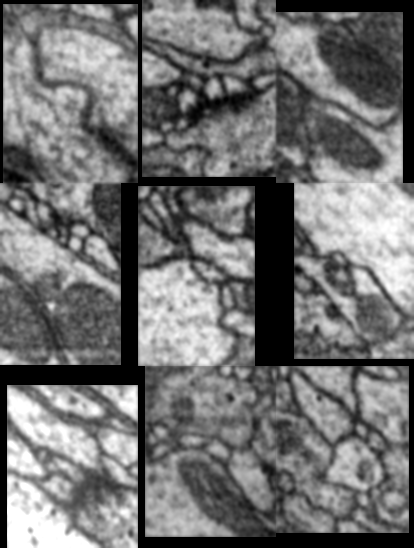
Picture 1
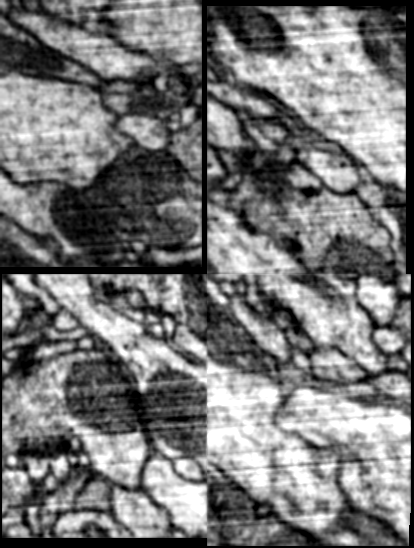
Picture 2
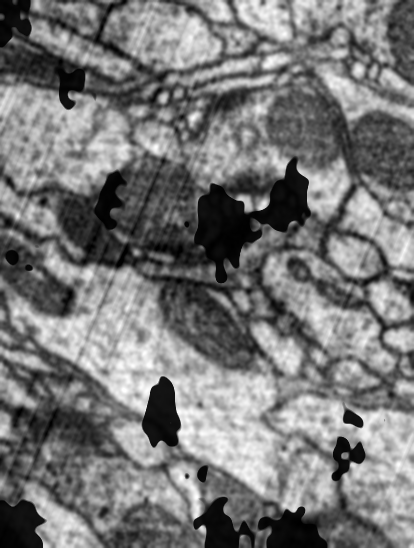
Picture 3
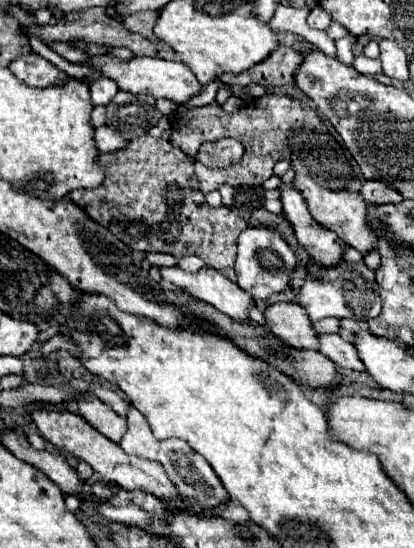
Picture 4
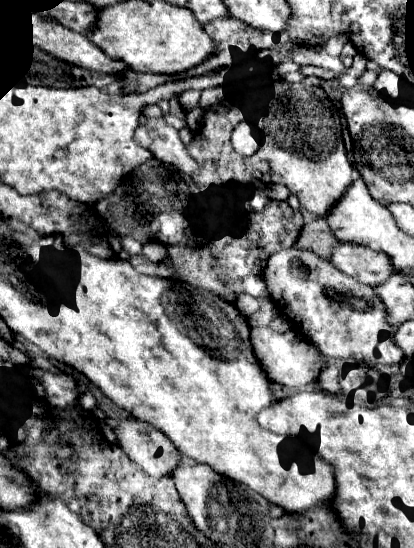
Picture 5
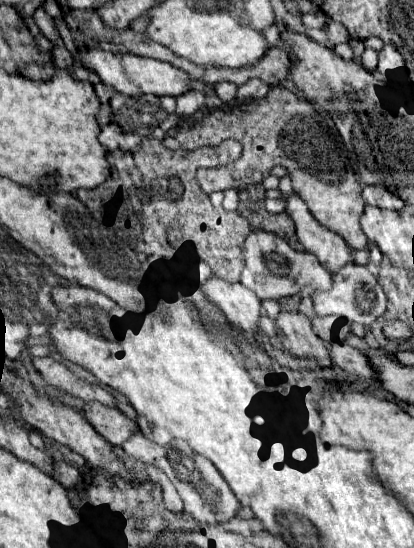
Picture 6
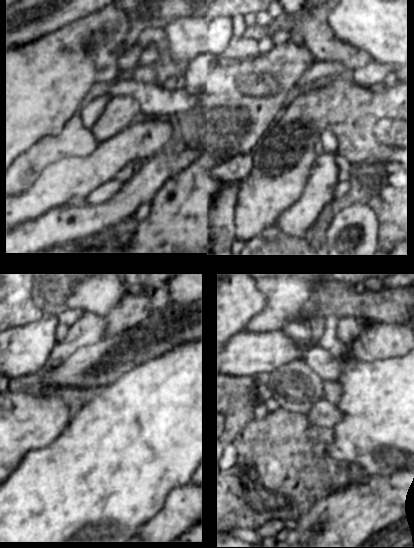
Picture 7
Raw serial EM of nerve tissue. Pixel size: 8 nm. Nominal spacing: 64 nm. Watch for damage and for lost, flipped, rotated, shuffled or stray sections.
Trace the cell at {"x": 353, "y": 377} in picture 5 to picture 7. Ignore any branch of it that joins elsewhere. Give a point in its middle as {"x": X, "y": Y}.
{"x": 133, "y": 309}

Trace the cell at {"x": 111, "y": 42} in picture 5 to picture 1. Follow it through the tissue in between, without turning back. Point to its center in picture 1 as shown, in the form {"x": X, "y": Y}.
{"x": 201, "y": 21}

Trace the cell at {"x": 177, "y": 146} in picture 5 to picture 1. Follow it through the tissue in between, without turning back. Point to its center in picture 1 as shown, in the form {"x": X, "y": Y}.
{"x": 235, "y": 320}

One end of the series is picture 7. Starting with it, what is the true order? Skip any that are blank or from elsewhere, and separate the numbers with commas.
7, 4, 6, 1, 2, 3, 5

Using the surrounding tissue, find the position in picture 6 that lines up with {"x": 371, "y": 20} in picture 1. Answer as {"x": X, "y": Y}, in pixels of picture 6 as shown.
{"x": 107, "y": 191}

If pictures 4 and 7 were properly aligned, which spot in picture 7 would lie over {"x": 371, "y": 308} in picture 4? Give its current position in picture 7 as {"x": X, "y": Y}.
{"x": 36, "y": 302}

